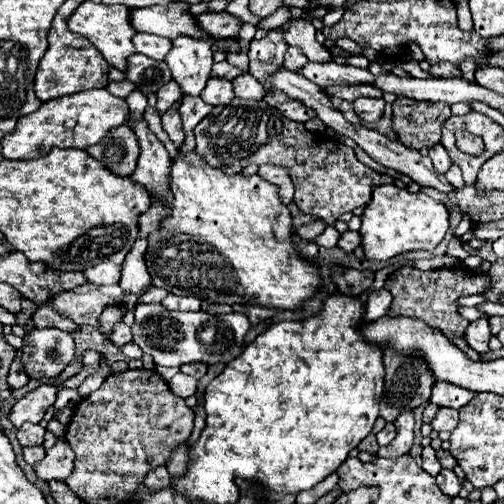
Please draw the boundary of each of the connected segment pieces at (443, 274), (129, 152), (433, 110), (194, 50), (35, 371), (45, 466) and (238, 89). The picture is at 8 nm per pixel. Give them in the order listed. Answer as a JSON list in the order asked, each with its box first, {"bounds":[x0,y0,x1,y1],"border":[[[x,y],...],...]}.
[{"bounds":[384,268,492,360],"border":[[[400,268],[388,280],[384,282],[384,288],[392,294],[392,306],[388,310],[388,316],[406,316],[406,318],[418,318],[426,322],[430,328],[440,330],[456,348],[460,348],[470,360],[478,360],[480,354],[472,352],[468,346],[464,346],[464,330],[470,324],[458,314],[458,298],[470,296],[470,294],[482,294],[490,290],[492,282],[486,274],[472,274],[466,268],[438,268],[438,270],[418,270],[418,268]]]},{"bounds":[86,124,140,176],"border":[[[120,124],[120,128],[112,128],[104,140],[86,148],[86,152],[110,168],[114,174],[130,176],[136,168],[140,146],[136,134],[130,132],[128,124]]]},{"bounds":[394,96,452,150],"border":[[[398,96],[394,108],[394,132],[398,140],[416,150],[432,148],[440,142],[442,126],[452,116],[450,106],[444,102],[420,102]]]},{"bounds":[164,36,212,96],"border":[[[180,36],[172,40],[172,50],[164,58],[172,78],[184,94],[200,96],[212,74],[212,46],[204,40]]]},{"bounds":[20,328,76,380],"border":[[[32,328],[20,350],[22,368],[32,380],[58,378],[76,356],[72,336],[58,328]]]},{"bounds":[34,438,76,482],"border":[[[58,438],[58,442],[50,450],[46,450],[44,460],[40,460],[34,466],[34,470],[46,482],[66,480],[74,470],[74,460],[76,460],[76,456],[74,456],[70,444],[64,438]]]},{"bounds":[234,72,266,100],"border":[[[246,72],[244,76],[238,76],[234,82],[234,94],[238,98],[252,98],[252,100],[262,100],[266,96],[264,86],[254,80],[254,76],[250,72]]]}]

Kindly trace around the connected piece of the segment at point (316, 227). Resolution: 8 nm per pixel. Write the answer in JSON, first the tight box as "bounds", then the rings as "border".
{"bounds":[292,222,324,240],"border":[[[310,222],[310,224],[304,224],[304,226],[300,226],[300,228],[296,228],[296,230],[292,230],[298,238],[304,238],[304,240],[314,240],[318,234],[322,234],[324,232],[324,224],[322,222]]]}

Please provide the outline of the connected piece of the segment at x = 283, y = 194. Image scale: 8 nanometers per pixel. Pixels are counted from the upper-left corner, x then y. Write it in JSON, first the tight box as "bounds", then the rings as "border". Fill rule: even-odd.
{"bounds":[258,164,294,206],"border":[[[268,164],[268,166],[260,166],[258,174],[260,174],[264,180],[268,180],[268,182],[272,182],[272,184],[276,184],[276,186],[280,188],[280,200],[282,200],[282,204],[288,206],[288,204],[292,202],[294,186],[292,186],[292,180],[290,180],[286,168]]]}

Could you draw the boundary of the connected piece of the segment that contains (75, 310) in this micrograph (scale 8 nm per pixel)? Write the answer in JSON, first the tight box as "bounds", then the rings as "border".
{"bounds":[48,284,146,332],"border":[[[82,284],[76,286],[74,290],[62,292],[60,296],[56,296],[56,300],[50,300],[48,306],[56,308],[58,312],[68,312],[72,320],[76,320],[76,324],[80,326],[94,326],[98,332],[102,332],[100,314],[106,306],[116,304],[124,308],[124,312],[130,312],[136,308],[144,292],[146,290],[142,290],[140,294],[128,294],[118,284],[114,286]]]}

